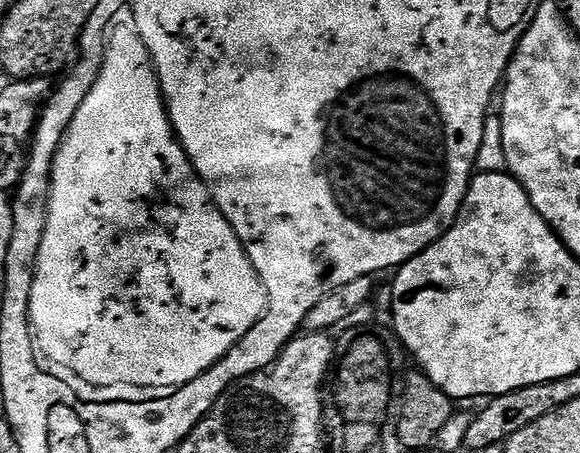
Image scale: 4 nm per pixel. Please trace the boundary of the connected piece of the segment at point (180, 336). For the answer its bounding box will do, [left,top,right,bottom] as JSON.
[29,28,269,391]

